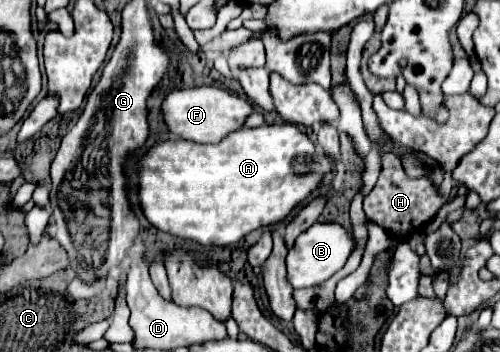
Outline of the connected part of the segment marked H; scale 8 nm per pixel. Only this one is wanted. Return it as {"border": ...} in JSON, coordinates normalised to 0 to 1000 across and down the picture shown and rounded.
{"border":[[[764,435],[760,446],[764,446],[764,480],[760,480],[748,537],[728,560],[728,605],[732,605],[732,616],[752,628],[772,656],[800,662],[800,668],[824,662],[840,639],[856,634],[892,565],[884,565],[876,554],[876,537],[864,531],[864,520],[856,509],[816,503],[800,463],[800,446],[792,446],[784,435]]]}

